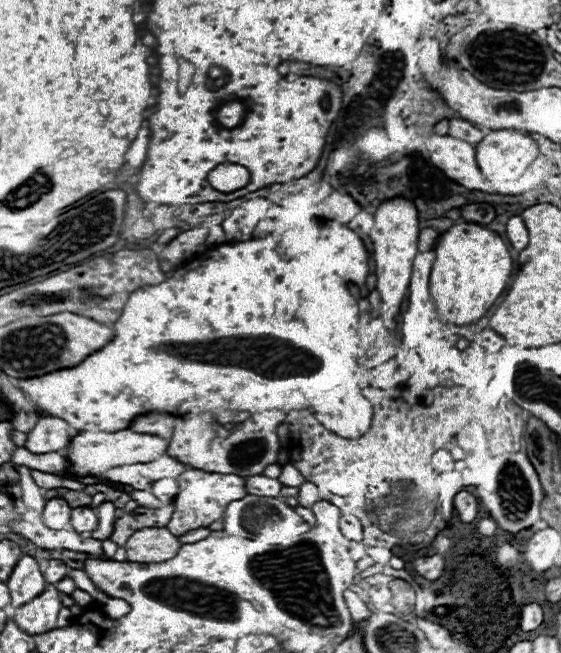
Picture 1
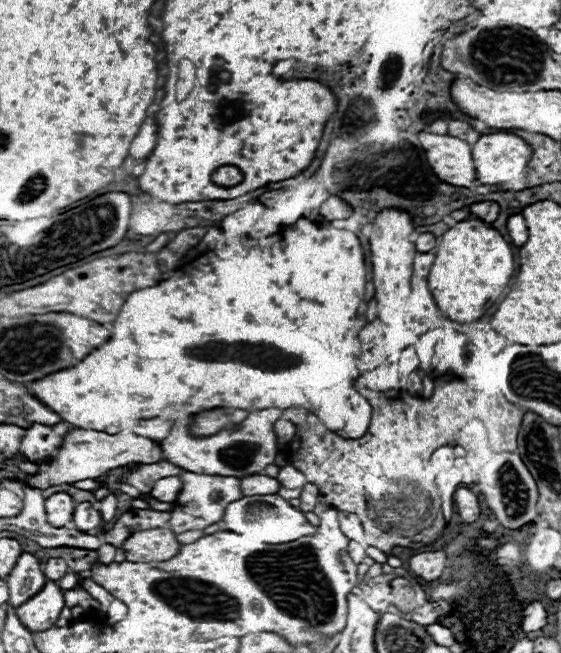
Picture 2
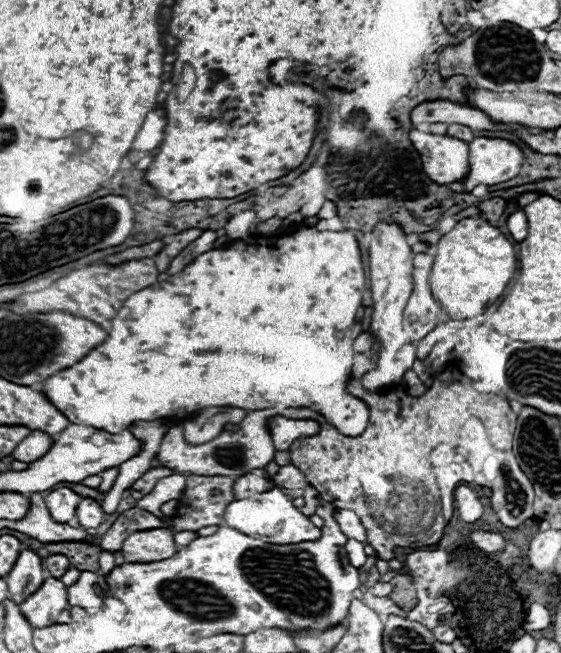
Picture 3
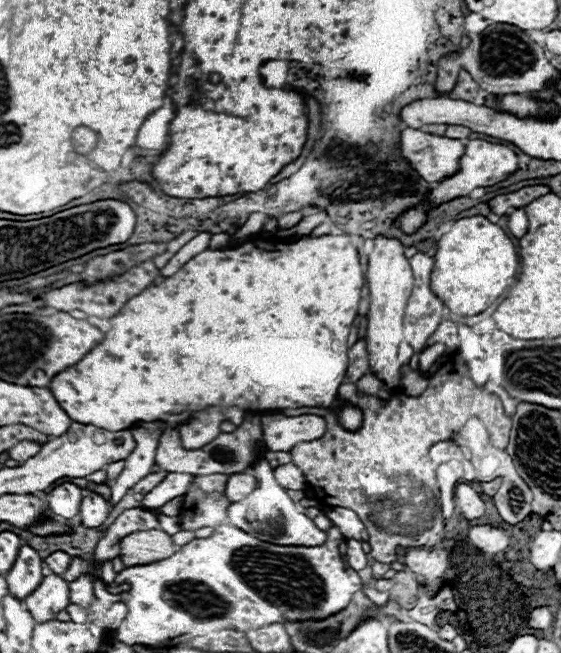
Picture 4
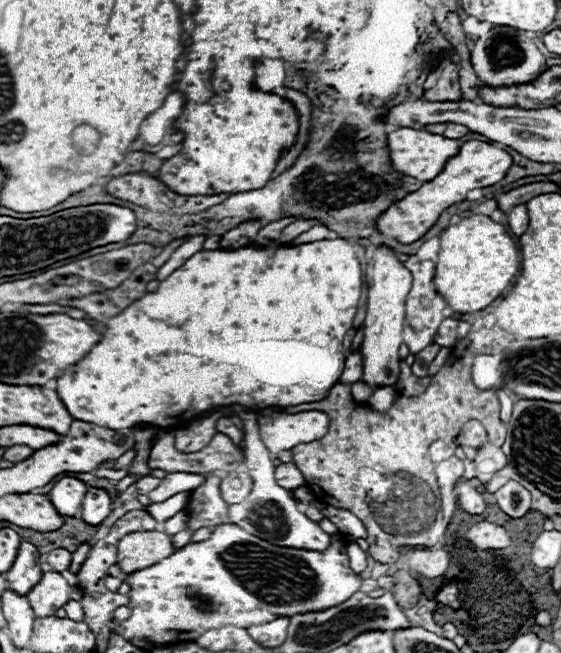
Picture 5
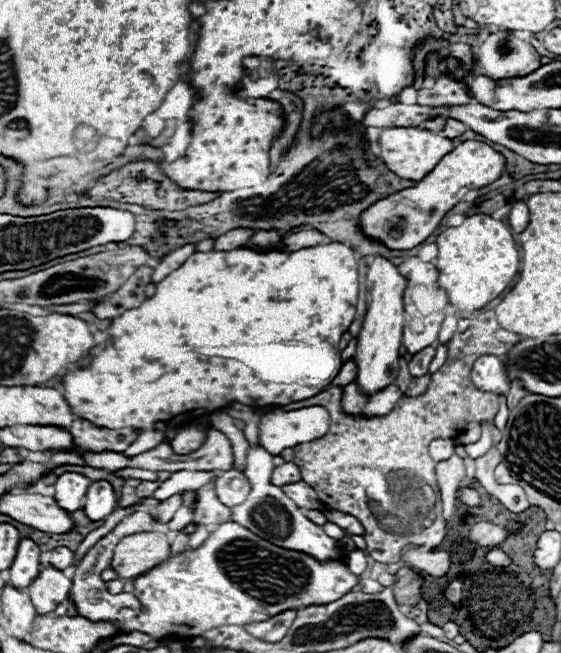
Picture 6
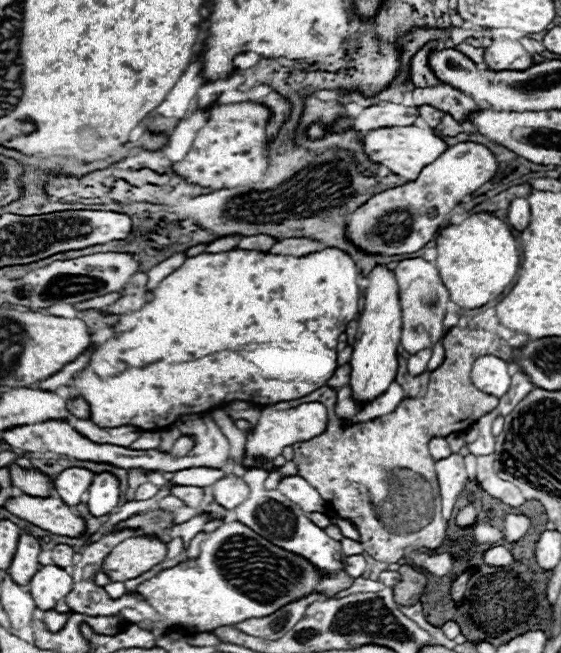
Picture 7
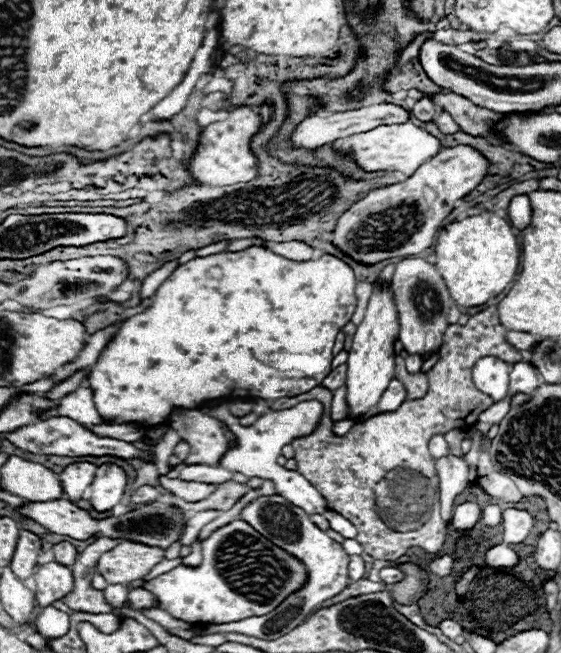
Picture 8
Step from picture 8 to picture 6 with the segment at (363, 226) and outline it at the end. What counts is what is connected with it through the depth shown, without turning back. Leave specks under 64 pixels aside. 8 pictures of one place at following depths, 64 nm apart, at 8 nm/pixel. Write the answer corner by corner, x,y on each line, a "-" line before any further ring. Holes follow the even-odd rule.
466,140
460,142
450,154
446,154
438,166
434,166
420,182
400,192
394,192
370,208
366,208
358,222
366,236
378,240
390,250
412,250
420,246
442,222
448,210
452,210
462,198
476,188
488,186
500,178
504,170
504,158
484,142

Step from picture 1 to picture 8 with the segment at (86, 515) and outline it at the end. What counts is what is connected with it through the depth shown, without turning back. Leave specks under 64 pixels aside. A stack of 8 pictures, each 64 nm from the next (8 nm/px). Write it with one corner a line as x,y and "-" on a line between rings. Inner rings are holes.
106,462
98,466
94,482
92,482
92,506
98,512
110,510
122,500
126,488
126,472
116,462

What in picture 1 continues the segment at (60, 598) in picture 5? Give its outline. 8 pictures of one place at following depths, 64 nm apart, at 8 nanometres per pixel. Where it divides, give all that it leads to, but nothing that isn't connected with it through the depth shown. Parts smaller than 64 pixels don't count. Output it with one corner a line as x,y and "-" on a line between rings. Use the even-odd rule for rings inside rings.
48,584
38,598
28,602
26,606
18,606
12,618
18,622
18,626
22,626
22,630
36,636
56,628
60,608
62,608
60,592
56,590
54,584

